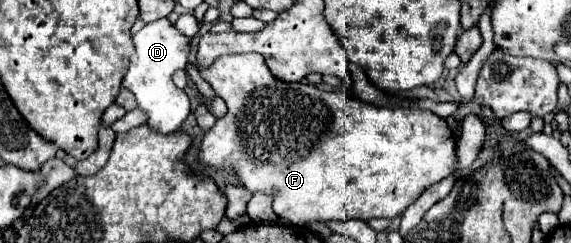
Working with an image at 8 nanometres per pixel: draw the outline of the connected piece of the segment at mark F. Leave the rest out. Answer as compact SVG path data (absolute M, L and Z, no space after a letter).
M230 54L230 56L222 56L218 60L214 60L208 68L200 70L202 78L212 78L212 88L214 92L226 102L228 112L226 116L222 116L220 120L216 120L216 124L204 132L200 148L198 148L198 162L202 166L208 168L224 168L226 172L232 172L238 182L254 192L264 192L268 196L272 196L272 210L278 218L292 222L294 226L304 226L308 222L332 222L332 220L370 220L370 218L396 218L398 214L402 214L412 202L416 202L422 192L434 184L438 184L440 180L444 180L446 176L450 176L450 172L454 170L456 164L456 138L452 134L452 130L448 128L446 120L442 120L440 116L436 116L430 110L420 110L420 108L392 108L392 106L376 106L376 104L368 104L360 98L350 98L344 92L324 92L314 88L312 84L304 84L304 82L282 82L278 78L272 76L272 72L268 70L264 58L260 54Z

